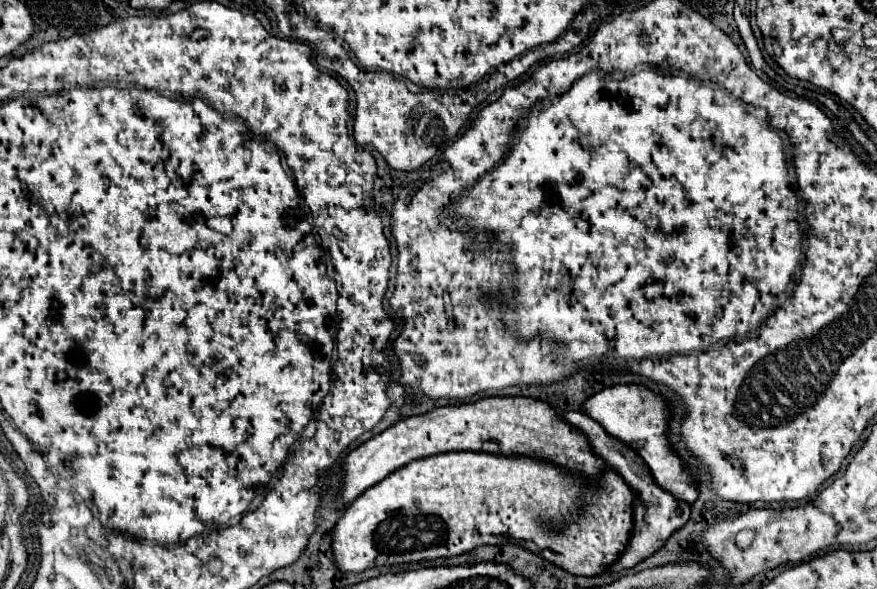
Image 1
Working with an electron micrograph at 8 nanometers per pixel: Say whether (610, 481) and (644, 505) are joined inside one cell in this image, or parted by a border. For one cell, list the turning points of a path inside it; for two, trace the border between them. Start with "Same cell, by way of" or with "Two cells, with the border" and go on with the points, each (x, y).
Two cells, with the border (621, 555), (632, 534), (634, 523), (632, 505), (634, 499), (636, 499), (636, 494), (632, 493), (627, 482), (615, 470), (609, 468)

